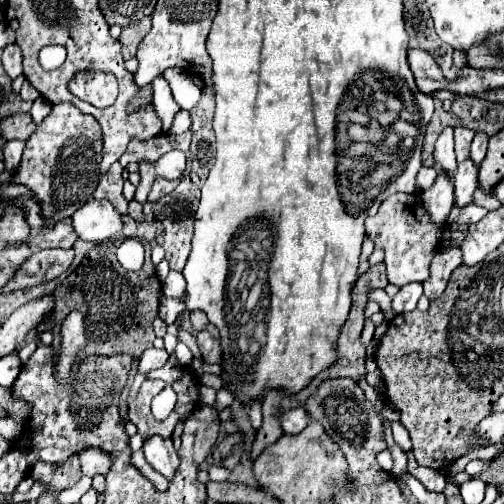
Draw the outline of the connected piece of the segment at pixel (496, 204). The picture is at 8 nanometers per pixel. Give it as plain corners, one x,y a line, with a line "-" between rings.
480,188
474,192
473,203
486,208
489,211
496,210
502,205
496,197
491,194
484,193

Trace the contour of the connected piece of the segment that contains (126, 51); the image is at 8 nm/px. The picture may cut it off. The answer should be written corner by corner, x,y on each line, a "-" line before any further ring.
144,17
144,19
122,29
120,44
125,61
136,56
137,47
150,27
152,27
152,17

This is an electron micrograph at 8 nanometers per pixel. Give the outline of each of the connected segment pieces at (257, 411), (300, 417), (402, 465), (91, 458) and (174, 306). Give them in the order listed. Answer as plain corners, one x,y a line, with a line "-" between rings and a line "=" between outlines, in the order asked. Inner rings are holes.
262,400
252,401
249,403
249,417
253,429
258,432
262,425
=
302,407
300,409
292,409
292,411
286,411
286,413
280,415
282,429
288,435
300,433
308,425
308,421
310,421
310,417
308,417
308,413
=
394,445
392,455
394,462
392,474
398,476
401,474
410,473
407,467
406,455
398,445
=
86,449
86,451
80,453
82,475
88,475
88,477
106,475
108,465
110,465
110,455
106,455
100,449
=
164,296
159,309
159,317
163,319
167,325
172,325
183,310
185,310
185,304
180,304
178,300

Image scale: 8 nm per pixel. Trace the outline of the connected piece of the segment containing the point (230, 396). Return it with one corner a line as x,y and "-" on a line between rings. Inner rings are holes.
218,389
218,391
216,391
216,401
214,401
212,407
214,407
216,411
222,411
222,409
230,407
232,401
234,401
234,393
232,393
232,391
228,391
228,389

